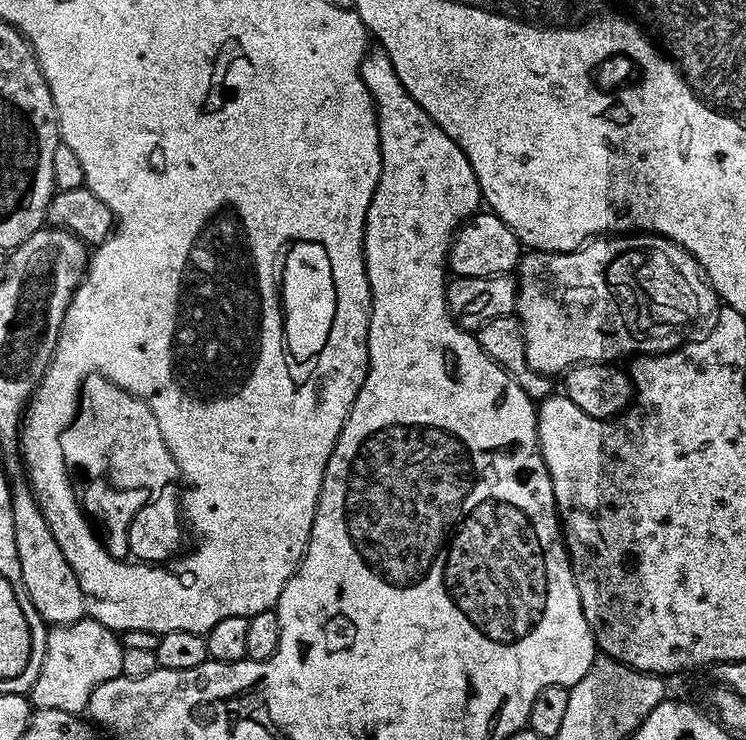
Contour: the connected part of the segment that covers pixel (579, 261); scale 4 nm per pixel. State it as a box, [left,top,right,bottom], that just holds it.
[514,234,718,377]

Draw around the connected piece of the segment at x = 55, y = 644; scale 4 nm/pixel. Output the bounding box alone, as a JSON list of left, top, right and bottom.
[30,619,126,713]

